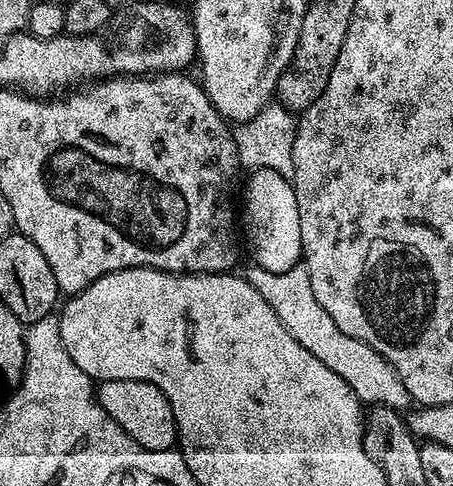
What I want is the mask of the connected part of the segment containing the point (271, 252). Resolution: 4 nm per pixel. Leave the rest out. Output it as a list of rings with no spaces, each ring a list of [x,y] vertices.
[[[271,169],[251,171],[248,176],[247,188],[243,191],[243,211],[247,214],[247,235],[251,238],[250,258],[256,267],[269,269],[269,273],[285,273],[300,266],[303,257],[301,213],[297,213],[297,197],[292,180]]]

